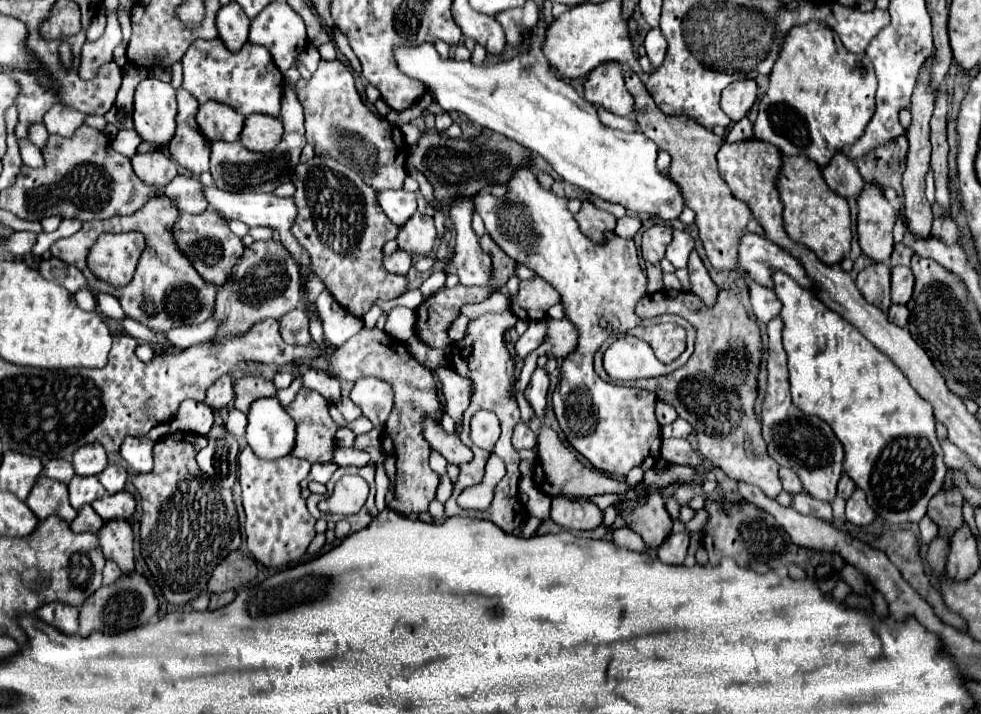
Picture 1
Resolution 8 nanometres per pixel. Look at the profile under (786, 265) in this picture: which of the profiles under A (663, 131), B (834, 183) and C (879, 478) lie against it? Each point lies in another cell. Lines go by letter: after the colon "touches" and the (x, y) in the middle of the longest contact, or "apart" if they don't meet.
A: touches (738, 243)
B: apart
C: touches (789, 276)

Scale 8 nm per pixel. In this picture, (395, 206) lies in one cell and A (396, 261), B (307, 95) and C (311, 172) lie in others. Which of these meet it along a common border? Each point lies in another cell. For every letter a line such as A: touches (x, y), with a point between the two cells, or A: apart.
A: apart
B: touches (389, 189)
C: touches (384, 212)

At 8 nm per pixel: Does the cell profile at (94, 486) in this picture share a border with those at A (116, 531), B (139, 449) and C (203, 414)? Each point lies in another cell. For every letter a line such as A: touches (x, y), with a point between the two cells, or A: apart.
A: apart
B: apart
C: apart

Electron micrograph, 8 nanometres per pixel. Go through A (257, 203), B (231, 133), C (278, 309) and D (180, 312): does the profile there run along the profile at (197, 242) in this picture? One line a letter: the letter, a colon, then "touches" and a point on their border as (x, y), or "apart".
A: touches (222, 216)
B: apart
C: touches (233, 268)
D: touches (187, 255)

